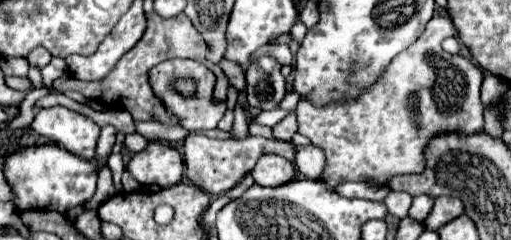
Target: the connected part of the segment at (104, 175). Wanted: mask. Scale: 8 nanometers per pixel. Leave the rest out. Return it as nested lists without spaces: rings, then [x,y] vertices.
[[[103,167],[103,169],[99,171],[97,191],[95,191],[95,195],[93,195],[87,203],[83,203],[83,207],[85,207],[85,209],[97,209],[103,201],[107,201],[107,197],[113,197],[115,193],[117,193],[117,191],[115,191],[113,181],[111,181],[111,171],[109,171],[109,167]]]

